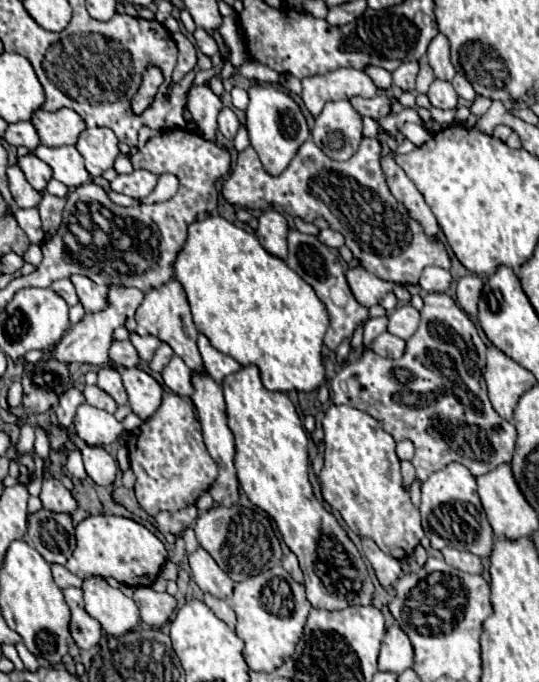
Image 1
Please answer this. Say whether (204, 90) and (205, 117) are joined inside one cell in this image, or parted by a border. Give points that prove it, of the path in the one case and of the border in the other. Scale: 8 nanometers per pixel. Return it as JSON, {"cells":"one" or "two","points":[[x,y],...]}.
{"cells":"one","points":[[209,105]]}

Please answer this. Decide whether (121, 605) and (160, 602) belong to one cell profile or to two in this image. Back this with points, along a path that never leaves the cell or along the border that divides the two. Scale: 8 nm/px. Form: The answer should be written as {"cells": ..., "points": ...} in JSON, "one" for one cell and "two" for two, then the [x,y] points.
{"cells":"two","points":[[130,597],[138,606],[138,611],[140,614],[142,625]]}

